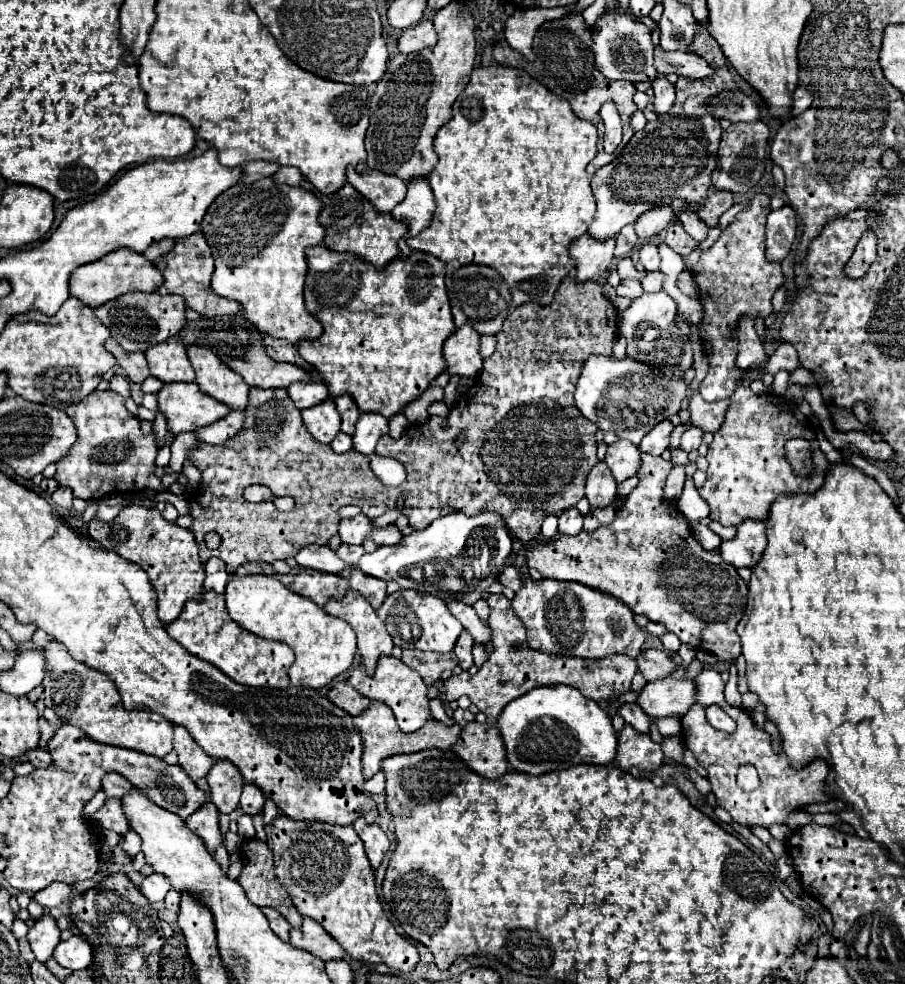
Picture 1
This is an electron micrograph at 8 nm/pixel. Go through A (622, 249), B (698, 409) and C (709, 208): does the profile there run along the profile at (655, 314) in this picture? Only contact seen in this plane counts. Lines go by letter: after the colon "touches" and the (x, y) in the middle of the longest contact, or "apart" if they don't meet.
A: apart
B: apart
C: apart

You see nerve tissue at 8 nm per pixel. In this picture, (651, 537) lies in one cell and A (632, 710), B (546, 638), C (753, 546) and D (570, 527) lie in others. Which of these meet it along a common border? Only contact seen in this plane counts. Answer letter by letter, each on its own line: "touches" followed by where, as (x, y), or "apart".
A: apart
B: touches (593, 588)
C: touches (726, 561)
D: touches (571, 534)

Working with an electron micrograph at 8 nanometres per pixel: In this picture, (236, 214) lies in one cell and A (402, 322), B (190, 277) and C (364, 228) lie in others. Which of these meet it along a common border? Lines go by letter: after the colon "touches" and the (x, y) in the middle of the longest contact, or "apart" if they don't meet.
A: touches (304, 299)
B: touches (213, 272)
C: touches (321, 224)

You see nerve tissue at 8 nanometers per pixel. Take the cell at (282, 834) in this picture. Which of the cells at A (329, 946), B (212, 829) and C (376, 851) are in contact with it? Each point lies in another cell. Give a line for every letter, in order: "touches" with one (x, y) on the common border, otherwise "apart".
A: touches (328, 933)
B: apart
C: touches (364, 851)

